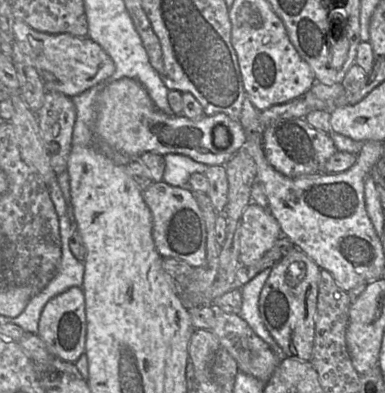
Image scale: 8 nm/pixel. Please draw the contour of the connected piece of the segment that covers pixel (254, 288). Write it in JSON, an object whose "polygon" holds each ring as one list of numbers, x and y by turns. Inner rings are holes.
{"polygon":[[271,268,264,269,240,289,242,306,238,315,246,321,252,331,270,347,280,360,283,360,286,357,266,329,259,312,260,293,270,275,270,270]]}

